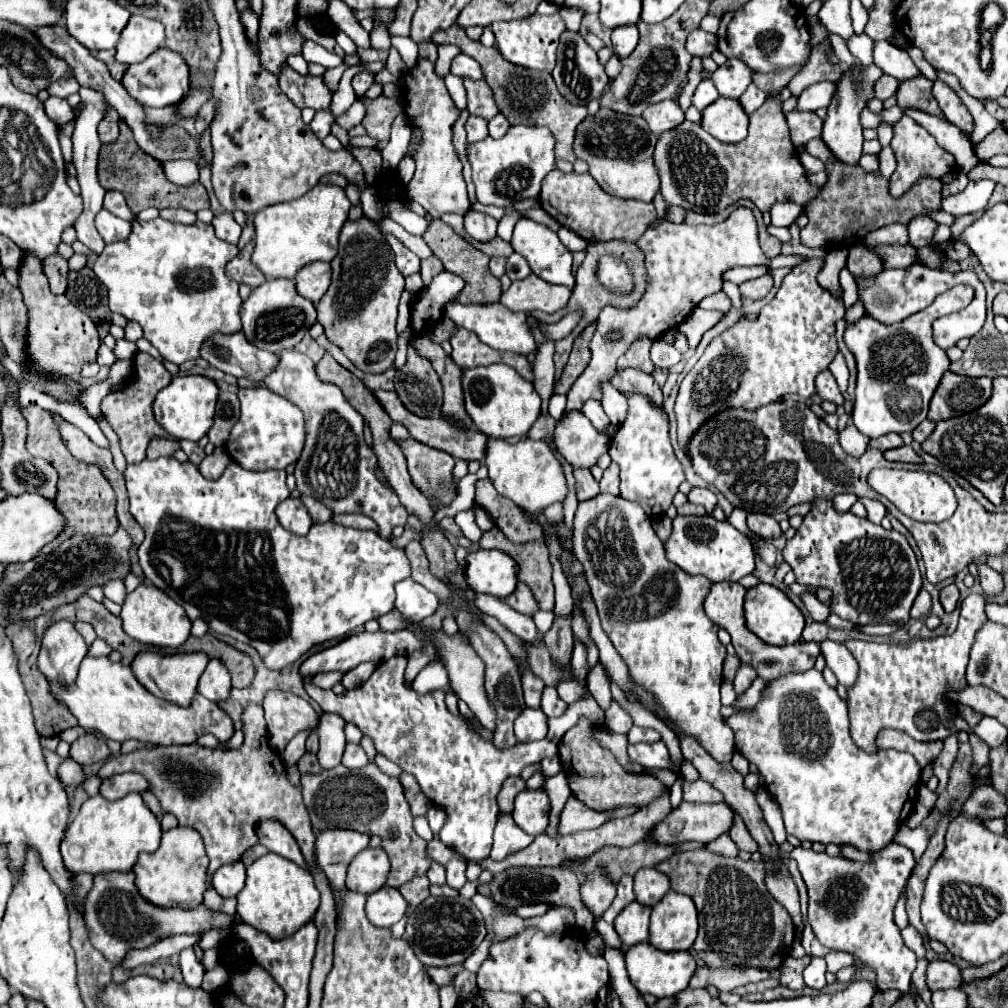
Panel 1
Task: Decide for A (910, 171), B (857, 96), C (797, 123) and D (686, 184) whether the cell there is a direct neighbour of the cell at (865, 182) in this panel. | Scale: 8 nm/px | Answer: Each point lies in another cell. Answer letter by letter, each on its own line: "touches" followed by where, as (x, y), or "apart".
A: touches (910, 186)
B: touches (835, 156)
C: touches (811, 139)
D: touches (813, 197)

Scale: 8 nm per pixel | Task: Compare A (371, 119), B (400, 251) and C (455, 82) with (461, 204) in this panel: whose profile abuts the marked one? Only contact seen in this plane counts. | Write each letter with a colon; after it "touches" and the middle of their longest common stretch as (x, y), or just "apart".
A: touches (402, 104)
B: apart
C: touches (450, 95)

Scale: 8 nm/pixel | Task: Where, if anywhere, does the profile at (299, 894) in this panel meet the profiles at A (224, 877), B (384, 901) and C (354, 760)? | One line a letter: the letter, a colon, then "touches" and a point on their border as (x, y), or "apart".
A: touches (244, 883)
B: apart
C: apart

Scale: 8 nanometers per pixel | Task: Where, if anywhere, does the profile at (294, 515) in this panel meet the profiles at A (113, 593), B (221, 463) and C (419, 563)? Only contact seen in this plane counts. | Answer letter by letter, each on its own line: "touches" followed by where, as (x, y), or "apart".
A: apart
B: apart
C: apart

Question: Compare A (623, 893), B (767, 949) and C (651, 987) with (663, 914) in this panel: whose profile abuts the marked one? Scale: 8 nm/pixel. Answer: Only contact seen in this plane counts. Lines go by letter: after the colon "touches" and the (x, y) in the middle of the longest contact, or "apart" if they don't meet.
A: apart
B: touches (695, 908)
C: touches (664, 950)

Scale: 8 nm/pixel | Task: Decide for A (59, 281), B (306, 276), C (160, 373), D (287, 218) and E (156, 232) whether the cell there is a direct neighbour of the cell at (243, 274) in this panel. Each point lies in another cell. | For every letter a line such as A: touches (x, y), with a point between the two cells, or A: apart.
A: apart
B: apart
C: apart
D: touches (255, 264)
E: touches (226, 274)

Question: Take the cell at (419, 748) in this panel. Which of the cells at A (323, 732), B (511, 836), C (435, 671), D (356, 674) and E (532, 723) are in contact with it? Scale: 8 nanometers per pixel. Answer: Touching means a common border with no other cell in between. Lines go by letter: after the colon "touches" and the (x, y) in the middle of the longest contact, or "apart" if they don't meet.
A: touches (337, 714)
B: touches (492, 834)
C: touches (426, 692)
D: touches (364, 680)
E: touches (532, 741)

